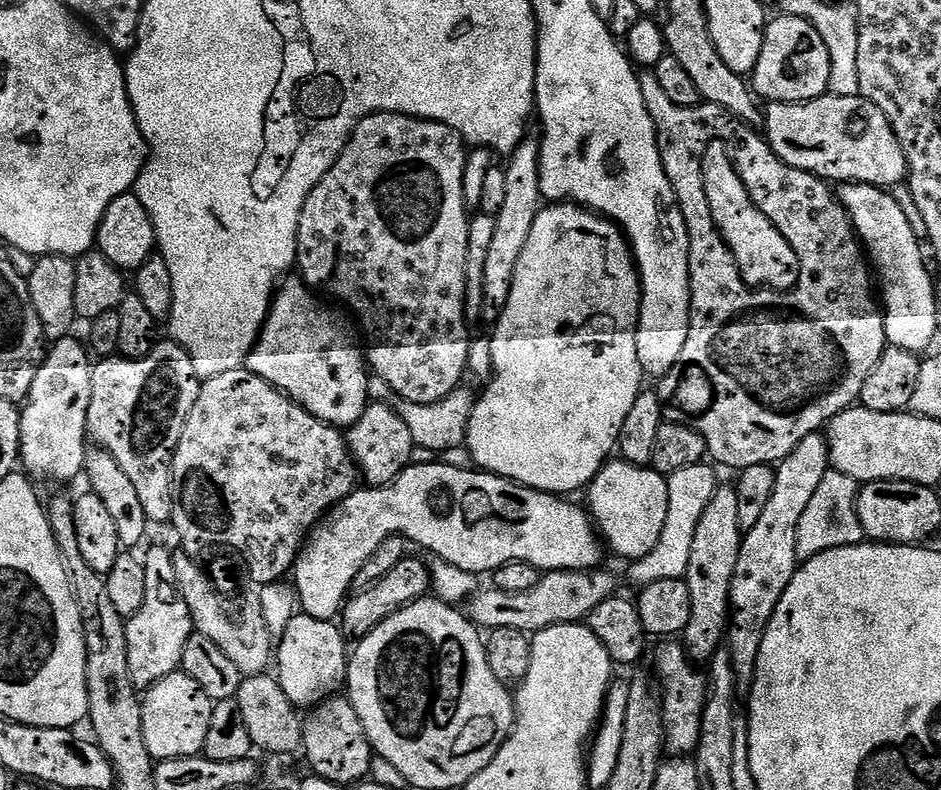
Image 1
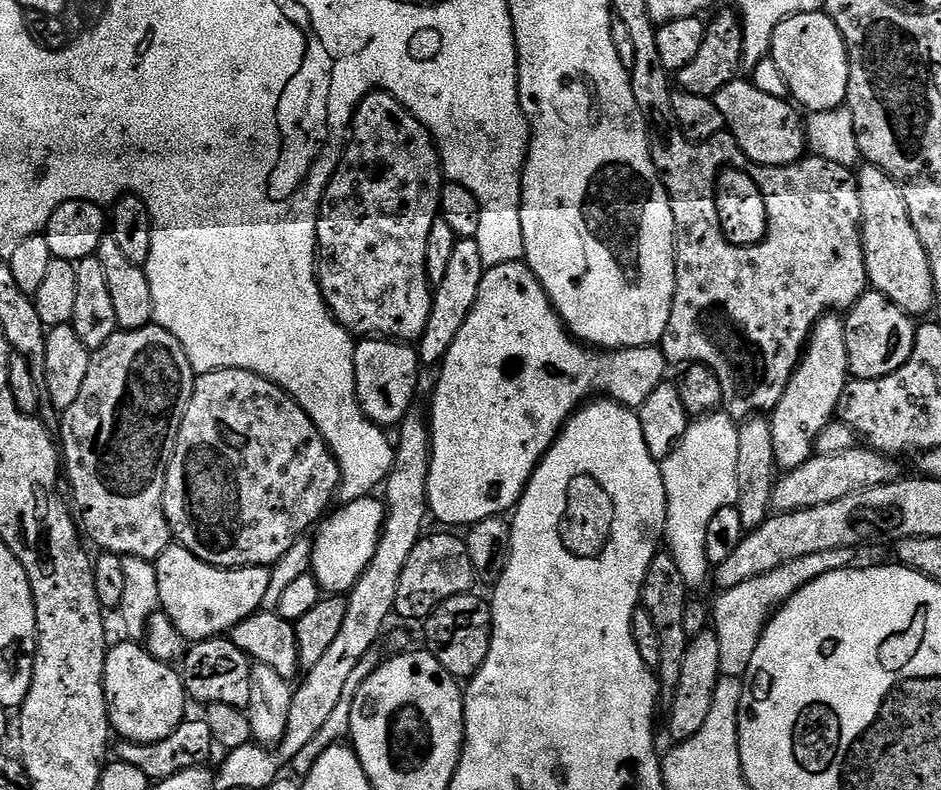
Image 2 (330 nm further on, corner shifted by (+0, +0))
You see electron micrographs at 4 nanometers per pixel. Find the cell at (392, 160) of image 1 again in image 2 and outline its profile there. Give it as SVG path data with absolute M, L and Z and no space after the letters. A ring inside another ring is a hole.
M379 90L369 92L361 98L356 105L356 111L352 114L352 126L350 139L340 158L340 164L335 174L324 191L324 197L320 203L320 213L316 223L316 247L318 249L318 275L320 289L324 300L328 303L328 309L332 311L333 318L341 324L345 330L356 338L380 337L401 342L419 341L420 335L426 330L426 322L430 322L432 313L432 297L434 285L428 281L426 274L426 242L430 239L430 226L438 219L440 210L440 190L442 187L442 169L440 166L440 154L436 151L436 144L422 122L414 118L402 107L388 92Z

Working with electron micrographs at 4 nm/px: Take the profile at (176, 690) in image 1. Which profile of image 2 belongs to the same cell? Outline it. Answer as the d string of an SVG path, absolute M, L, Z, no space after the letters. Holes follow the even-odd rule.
M136 642L113 643L104 667L104 693L111 727L125 741L133 744L162 742L186 719L190 697L184 691L183 675L173 665L158 662L147 647Z

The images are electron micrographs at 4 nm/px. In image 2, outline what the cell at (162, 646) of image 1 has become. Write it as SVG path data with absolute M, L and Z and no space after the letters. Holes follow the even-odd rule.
M179 542L169 544L154 563L160 608L189 642L220 638L231 633L232 628L244 619L261 611L262 598L266 598L266 590L270 587L271 567L215 568L202 562L202 558L186 550Z

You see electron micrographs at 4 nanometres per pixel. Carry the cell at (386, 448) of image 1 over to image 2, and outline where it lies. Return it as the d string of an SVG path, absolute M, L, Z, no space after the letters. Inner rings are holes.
M387 338L361 339L354 350L354 370L360 408L375 424L399 425L404 416L413 411L422 365L419 351L411 343Z

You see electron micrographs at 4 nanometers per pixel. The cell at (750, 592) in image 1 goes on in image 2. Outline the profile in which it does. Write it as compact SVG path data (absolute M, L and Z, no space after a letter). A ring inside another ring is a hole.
M825 314L814 326L795 374L784 388L778 406L770 413L777 469L792 472L813 456L818 434L833 423L842 390L846 390L849 379L844 316Z

